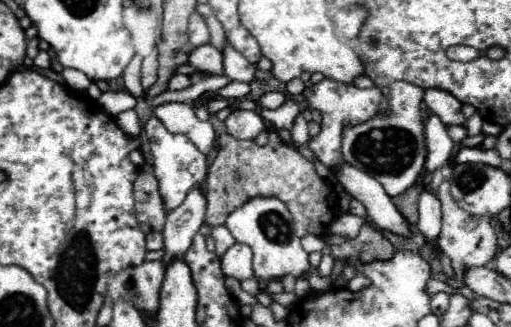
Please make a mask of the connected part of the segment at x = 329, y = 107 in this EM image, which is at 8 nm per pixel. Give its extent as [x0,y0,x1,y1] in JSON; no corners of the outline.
[302,78,390,166]

